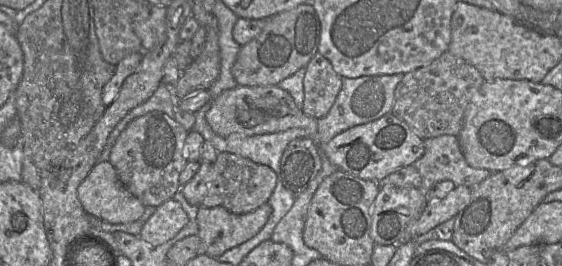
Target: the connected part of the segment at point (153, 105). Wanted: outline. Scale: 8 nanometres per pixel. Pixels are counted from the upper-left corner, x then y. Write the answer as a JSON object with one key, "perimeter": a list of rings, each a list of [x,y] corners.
{"perimeter":[[[161,84],[147,101],[133,108],[116,125],[107,139],[107,143],[98,158],[98,162],[109,160],[111,149],[118,136],[131,121],[152,111],[160,111],[170,117],[174,117],[176,105],[177,100],[175,99],[173,88],[171,88],[171,86],[167,86],[166,84]]]}

